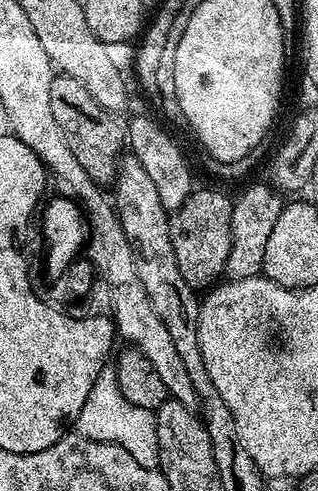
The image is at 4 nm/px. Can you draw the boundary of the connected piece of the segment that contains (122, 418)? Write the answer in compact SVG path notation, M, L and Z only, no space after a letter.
M107 365L102 368L100 377L96 377L96 385L92 385L92 393L88 393L84 409L80 409L76 431L92 441L120 445L120 449L128 449L128 453L132 453L133 459L140 465L157 468L158 446L154 416L155 412L140 409L140 405L132 405L132 401L128 401L128 397L120 393L113 366Z

